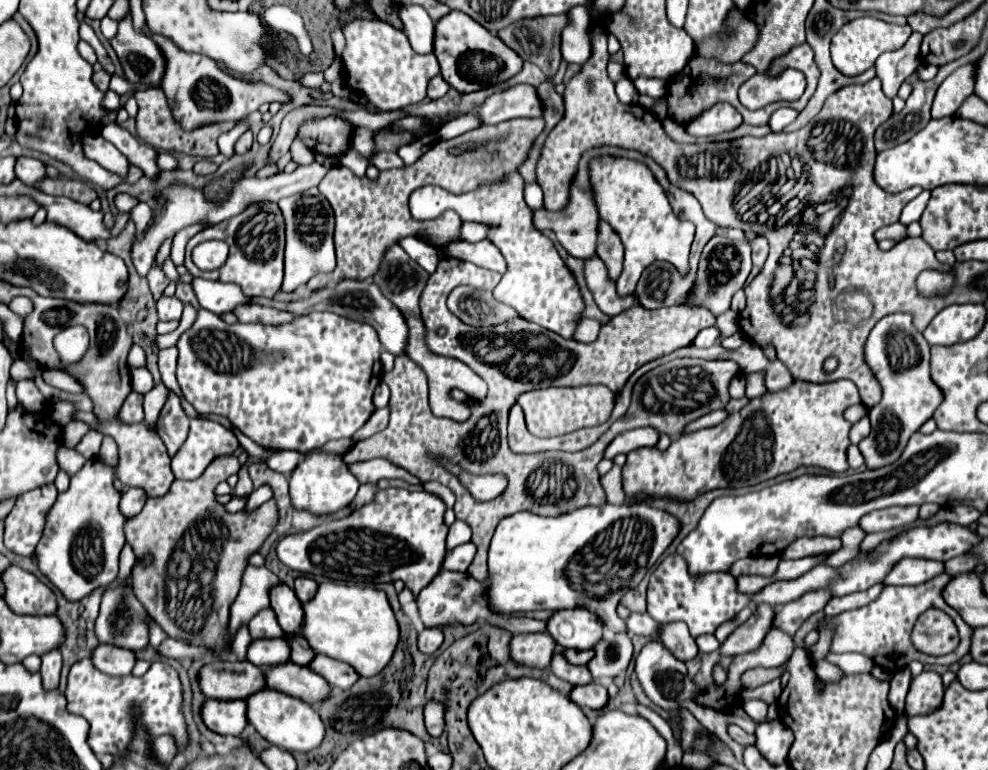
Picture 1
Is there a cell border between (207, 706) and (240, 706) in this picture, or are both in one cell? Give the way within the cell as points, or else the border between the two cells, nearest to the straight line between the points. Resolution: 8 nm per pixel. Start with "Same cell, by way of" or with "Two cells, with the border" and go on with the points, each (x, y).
Same cell, by way of (212, 711), (231, 722)

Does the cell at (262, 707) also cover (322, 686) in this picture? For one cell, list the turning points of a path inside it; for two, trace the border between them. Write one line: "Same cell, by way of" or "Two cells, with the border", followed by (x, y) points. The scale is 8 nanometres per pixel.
Two cells, with the border (267, 686), (270, 689), (281, 691), (286, 695), (291, 695), (293, 698), (301, 699), (304, 703), (309, 703), (311, 706), (316, 707)

